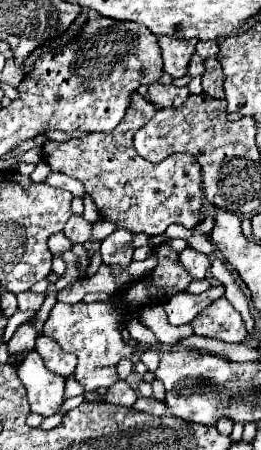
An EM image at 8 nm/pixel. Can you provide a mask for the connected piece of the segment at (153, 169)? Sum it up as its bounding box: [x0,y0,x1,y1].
[41,92,203,236]

